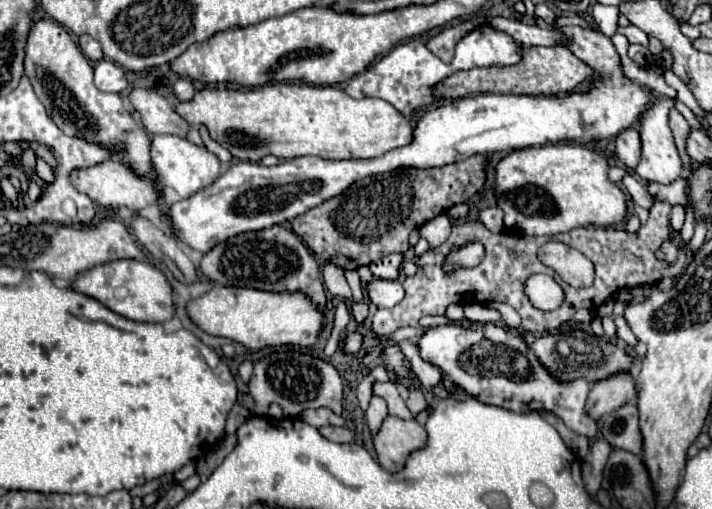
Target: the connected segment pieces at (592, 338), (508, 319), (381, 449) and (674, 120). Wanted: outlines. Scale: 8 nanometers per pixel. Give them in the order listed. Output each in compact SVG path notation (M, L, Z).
M573 330L567 334L547 334L543 338L537 338L531 348L537 358L549 368L549 372L561 380L575 380L583 376L589 382L597 382L633 366L633 358L619 344L607 342L605 338L597 338L595 334L587 334L583 330Z
M489 302L489 304L485 304L485 306L499 310L507 326L511 326L511 328L521 328L521 316L519 316L519 312L517 312L517 310L513 310L509 304L501 304L501 302Z
M387 416L373 442L379 464L387 472L399 472L403 470L409 454L427 444L427 432L415 418L401 420Z
M671 108L671 112L669 112L669 126L671 126L671 130L673 130L673 136L675 136L679 154L681 154L681 158L683 158L683 166L689 168L689 160L691 160L691 158L689 158L687 152L685 152L685 138L687 138L687 134L689 134L689 124L687 124L687 120L677 112L677 108Z

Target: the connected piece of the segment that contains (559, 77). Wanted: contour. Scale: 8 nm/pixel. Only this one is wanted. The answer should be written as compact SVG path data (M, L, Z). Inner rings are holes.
M531 46L521 52L523 52L523 60L517 66L473 68L469 72L455 72L437 88L437 94L445 96L449 100L457 100L457 98L473 96L473 94L485 94L485 92L493 92L493 94L547 94L547 96L551 96L551 94L571 92L583 80L593 76L591 66L587 66L575 54L571 54L569 48Z

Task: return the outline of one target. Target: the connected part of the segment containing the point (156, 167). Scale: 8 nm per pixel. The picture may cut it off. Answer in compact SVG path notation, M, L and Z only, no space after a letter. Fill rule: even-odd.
M153 136L151 138L151 168L161 180L163 188L173 188L181 198L189 198L203 186L209 186L221 172L219 158L207 148L199 148L189 140L177 136Z

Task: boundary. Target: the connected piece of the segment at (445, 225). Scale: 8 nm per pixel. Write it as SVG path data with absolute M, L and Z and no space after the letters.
M439 214L437 218L425 222L425 224L419 228L419 234L421 234L421 238L425 238L425 240L429 242L431 248L435 248L435 246L441 246L441 244L449 238L451 226L453 226L453 224L451 224L449 216L447 216L447 214Z

